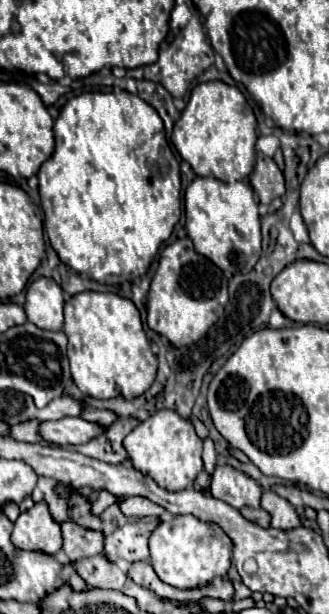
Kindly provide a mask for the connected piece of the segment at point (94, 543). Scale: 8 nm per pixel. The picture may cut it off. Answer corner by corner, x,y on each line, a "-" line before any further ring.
70,520
62,524
62,536
64,536
62,550
66,552
70,562
102,554
102,550
104,550
104,534
102,532
84,528

